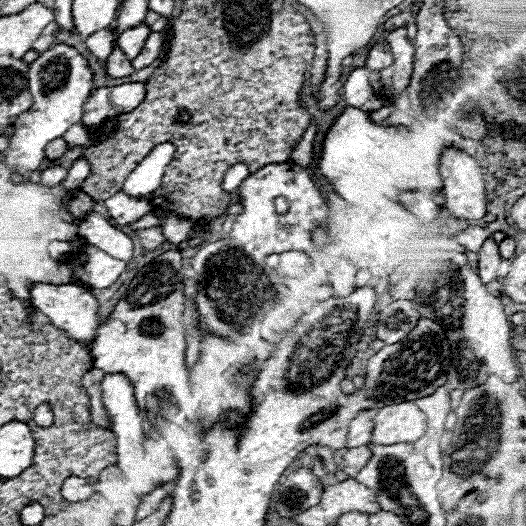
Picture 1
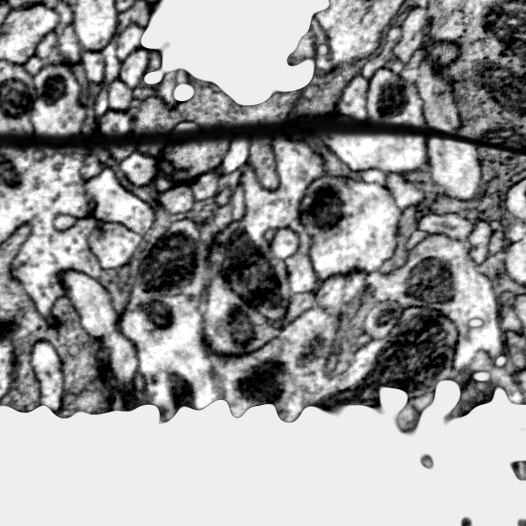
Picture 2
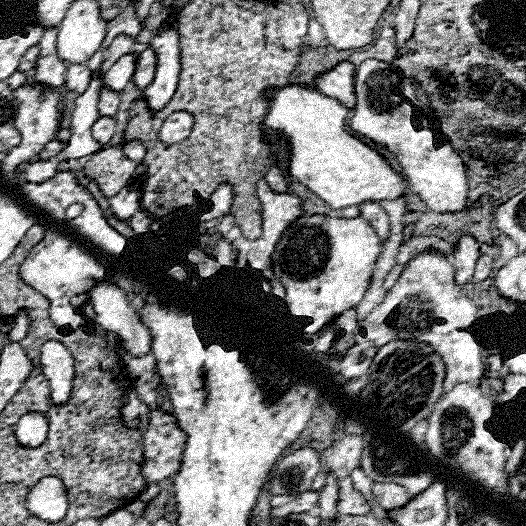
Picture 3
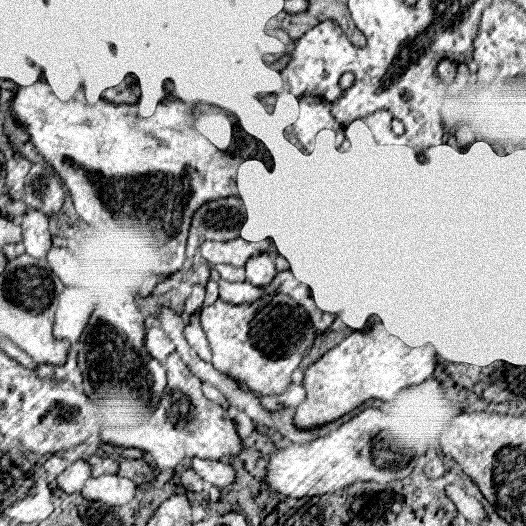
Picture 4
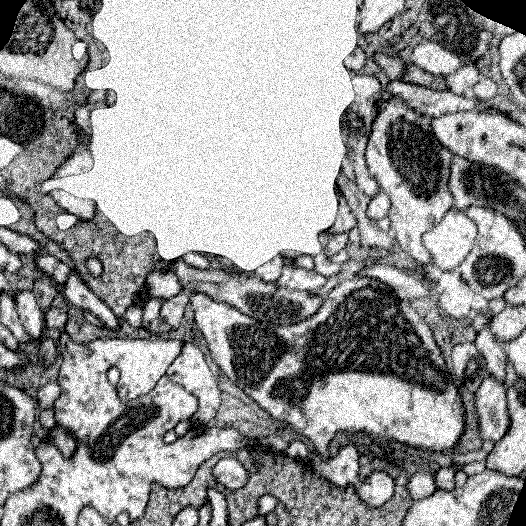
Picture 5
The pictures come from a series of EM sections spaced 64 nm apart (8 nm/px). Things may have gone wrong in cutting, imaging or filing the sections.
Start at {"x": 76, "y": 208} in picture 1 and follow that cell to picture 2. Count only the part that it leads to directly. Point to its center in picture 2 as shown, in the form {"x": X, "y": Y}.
{"x": 93, "y": 166}

